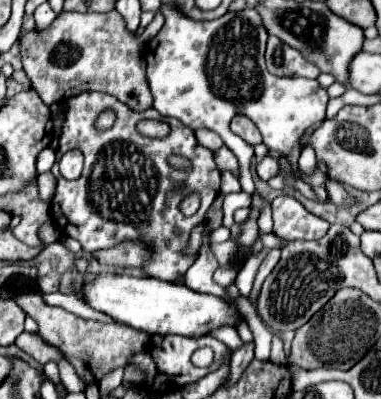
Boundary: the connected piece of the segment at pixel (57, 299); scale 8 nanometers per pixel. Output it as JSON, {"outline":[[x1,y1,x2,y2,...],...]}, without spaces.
{"outline":[[47,293,47,295,43,295,43,299,49,305,59,305,59,307,63,307,63,309,67,309,67,311,79,315,79,317,85,317,85,319,93,319,93,321,99,321,99,323,117,323,107,313,95,311,93,307,89,307,77,293,69,293,69,295,65,295,65,293]]}

